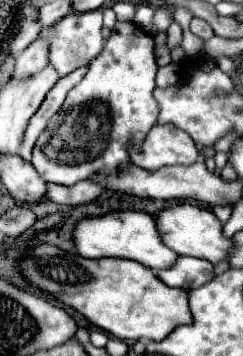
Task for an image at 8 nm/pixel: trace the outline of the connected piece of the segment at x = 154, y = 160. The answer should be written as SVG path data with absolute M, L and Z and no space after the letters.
M154 125L142 143L142 151L130 155L140 169L156 171L170 165L192 165L200 151L188 133L174 125Z

